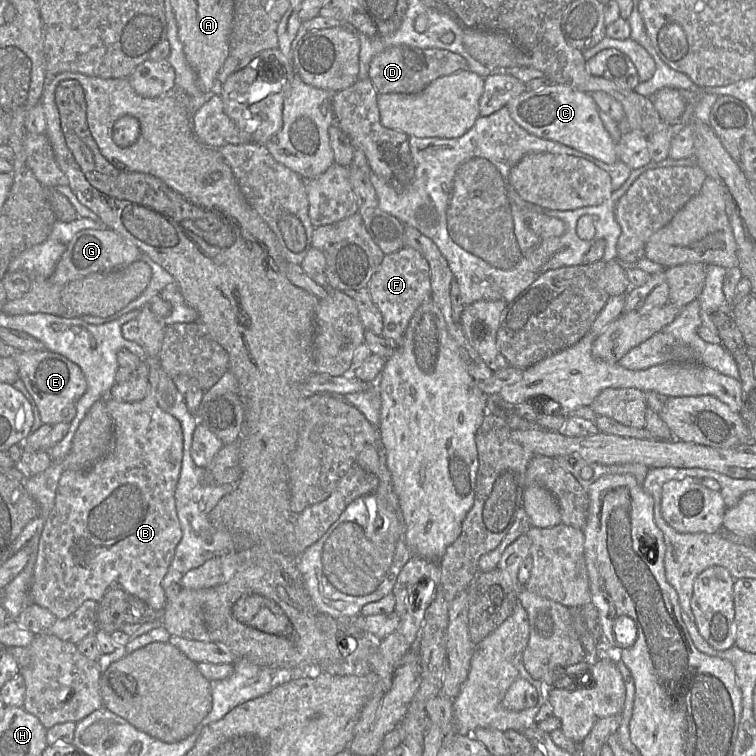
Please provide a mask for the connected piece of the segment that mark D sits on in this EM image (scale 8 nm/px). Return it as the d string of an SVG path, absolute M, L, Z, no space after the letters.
M406 44L386 48L375 55L369 66L369 79L378 94L417 94L435 79L468 70L468 63L461 55L445 49L422 49Z

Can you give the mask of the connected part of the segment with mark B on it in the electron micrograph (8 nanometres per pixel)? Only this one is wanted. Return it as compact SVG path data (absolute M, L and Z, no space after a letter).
M150 388L146 396L137 402L122 402L108 397L105 404L114 425L114 441L111 450L91 467L85 470L65 469L59 479L54 507L46 517L38 542L33 577L28 594L30 603L49 610L59 619L68 618L83 602L99 602L111 588L122 588L140 598L155 611L162 611L166 605L165 591L161 581L173 558L176 546L182 538L182 531L175 507L175 490L178 483L183 458L183 431L180 422L164 412L158 405L155 392Z

